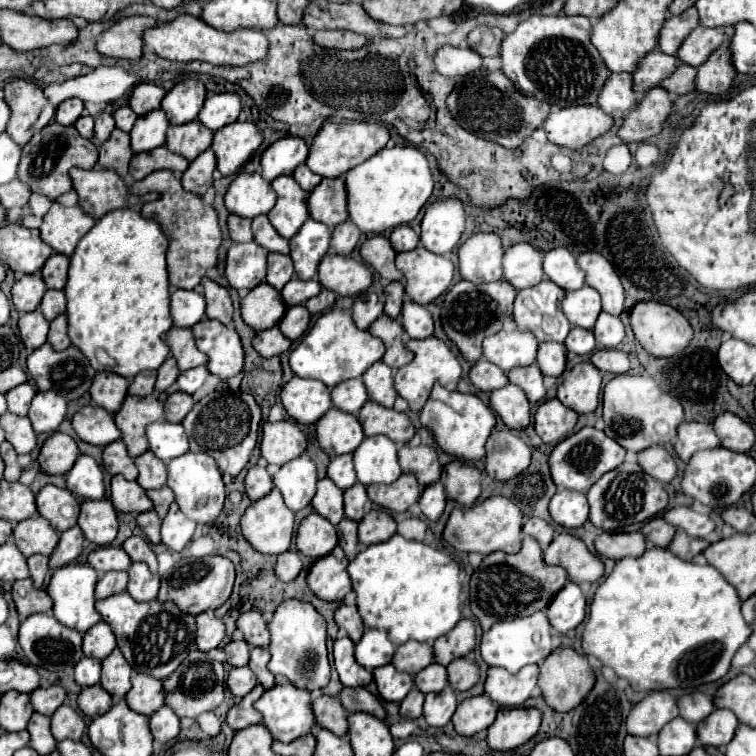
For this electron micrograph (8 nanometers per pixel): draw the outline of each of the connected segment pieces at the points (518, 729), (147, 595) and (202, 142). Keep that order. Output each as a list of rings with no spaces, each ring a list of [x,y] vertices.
[[[502,709],[488,727],[488,745],[496,751],[512,751],[530,741],[542,723],[538,709]]]
[[[132,563],[128,573],[130,573],[128,593],[136,601],[152,601],[152,599],[156,599],[158,587],[160,587],[160,575],[150,573],[148,565],[144,565],[144,563]]]
[[[192,121],[184,123],[184,127],[170,127],[166,147],[178,155],[184,155],[188,161],[194,161],[212,145],[212,139],[214,133],[208,127],[204,127],[200,121]]]

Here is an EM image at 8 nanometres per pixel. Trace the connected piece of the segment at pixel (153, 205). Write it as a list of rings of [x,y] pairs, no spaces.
[[[156,171],[150,177],[136,181],[132,187],[134,195],[144,195],[148,191],[160,191],[160,199],[146,203],[142,209],[144,217],[150,217],[162,225],[170,235],[168,247],[168,275],[174,289],[196,289],[206,277],[208,269],[218,265],[218,249],[222,245],[222,229],[218,225],[218,213],[212,205],[206,205],[204,199],[196,193],[190,193],[182,187],[180,179],[172,171]]]

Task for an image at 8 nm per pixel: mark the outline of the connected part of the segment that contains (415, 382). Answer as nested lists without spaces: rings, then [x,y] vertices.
[[[426,337],[426,339],[408,339],[406,347],[414,353],[414,359],[412,363],[400,367],[394,375],[394,387],[398,391],[400,397],[404,397],[410,405],[412,411],[420,411],[424,407],[424,403],[428,401],[430,397],[430,391],[432,391],[432,385],[434,381],[440,379],[440,383],[448,389],[448,391],[456,391],[456,385],[460,381],[460,375],[462,375],[462,367],[456,359],[456,355],[452,353],[452,349],[438,337]]]

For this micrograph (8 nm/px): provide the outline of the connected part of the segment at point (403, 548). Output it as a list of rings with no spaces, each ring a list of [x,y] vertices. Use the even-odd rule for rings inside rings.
[[[394,535],[384,543],[360,551],[348,565],[348,575],[358,595],[358,613],[366,627],[384,629],[396,645],[410,639],[434,643],[460,621],[460,565],[452,555],[426,543]]]

